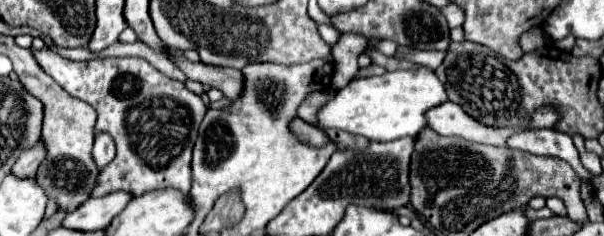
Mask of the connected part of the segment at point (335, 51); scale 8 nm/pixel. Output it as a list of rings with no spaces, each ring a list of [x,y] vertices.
[[[341,33],[335,45],[331,45],[331,55],[335,59],[335,73],[333,73],[333,85],[337,89],[343,89],[351,79],[355,79],[359,65],[357,57],[365,53],[367,39],[357,33]]]

